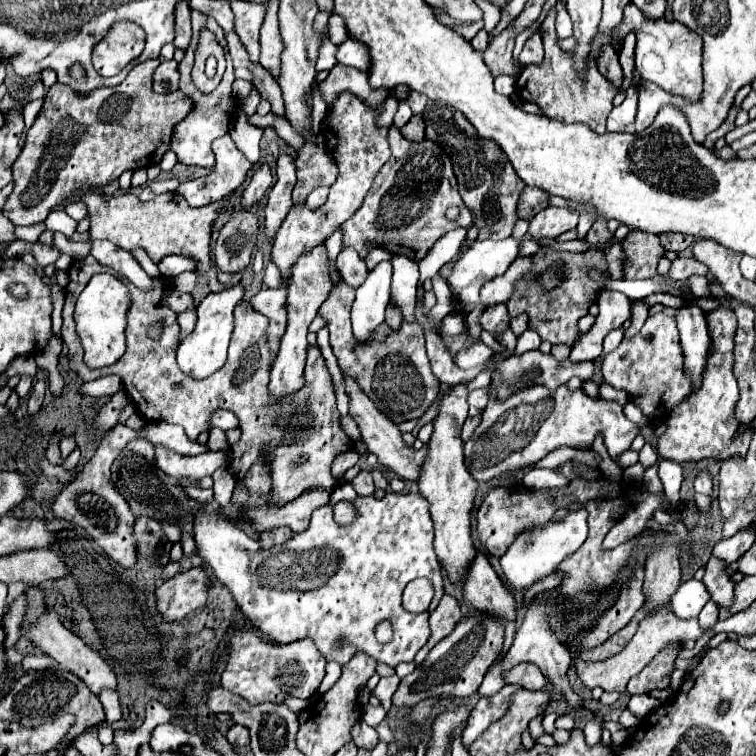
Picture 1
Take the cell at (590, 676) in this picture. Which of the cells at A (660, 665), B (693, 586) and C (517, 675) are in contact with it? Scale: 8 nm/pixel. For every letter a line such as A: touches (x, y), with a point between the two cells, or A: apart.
A: touches (649, 662)
B: touches (680, 617)
C: apart

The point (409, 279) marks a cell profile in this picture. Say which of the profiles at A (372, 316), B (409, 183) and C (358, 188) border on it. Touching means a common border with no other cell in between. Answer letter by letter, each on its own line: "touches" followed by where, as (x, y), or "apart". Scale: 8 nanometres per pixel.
A: touches (391, 282)
B: touches (406, 256)
C: apart

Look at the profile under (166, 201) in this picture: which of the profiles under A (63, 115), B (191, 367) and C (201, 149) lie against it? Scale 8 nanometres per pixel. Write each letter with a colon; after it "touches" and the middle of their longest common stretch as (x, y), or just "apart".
A: touches (88, 189)
B: touches (221, 290)
C: apart

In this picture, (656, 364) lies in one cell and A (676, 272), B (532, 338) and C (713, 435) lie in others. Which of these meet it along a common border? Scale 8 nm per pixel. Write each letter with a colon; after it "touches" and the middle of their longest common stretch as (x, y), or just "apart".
A: apart
B: apart
C: touches (677, 404)

